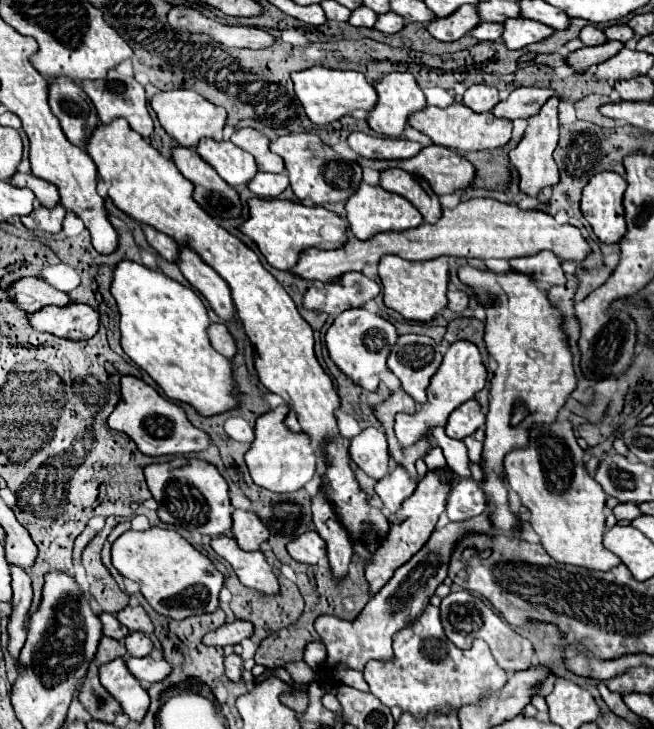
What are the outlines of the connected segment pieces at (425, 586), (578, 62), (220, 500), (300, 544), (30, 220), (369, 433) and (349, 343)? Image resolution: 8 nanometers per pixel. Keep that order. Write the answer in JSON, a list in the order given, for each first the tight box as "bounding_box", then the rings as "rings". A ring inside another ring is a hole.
[{"bounding_box":[315,512,491,670],"rings":[[[483,512],[473,520],[449,522],[445,528],[435,530],[431,538],[425,542],[425,546],[413,556],[413,560],[397,568],[393,578],[367,602],[367,606],[355,620],[345,622],[335,616],[319,616],[315,620],[315,630],[327,648],[327,660],[323,668],[335,668],[337,664],[345,664],[347,668],[363,670],[369,660],[383,660],[383,662],[393,660],[393,646],[391,646],[393,636],[421,616],[421,612],[429,604],[429,598],[435,594],[435,588],[447,578],[447,566],[455,542],[467,532],[489,534],[491,532],[489,512]]]},{"bounding_box":[567,40,625,70],"rings":[[[607,40],[605,44],[601,46],[585,46],[581,50],[575,50],[575,52],[569,52],[567,56],[567,62],[571,64],[573,70],[587,70],[589,66],[595,66],[595,64],[601,64],[605,60],[609,60],[611,56],[615,56],[621,48],[625,48],[625,44],[617,42],[617,40]]]},{"bounding_box":[145,458,233,538],"rings":[[[175,458],[173,462],[165,464],[149,464],[145,466],[145,480],[159,504],[157,516],[161,522],[185,528],[189,532],[207,534],[211,538],[221,536],[233,528],[233,506],[229,502],[227,482],[213,464],[197,458]]]},{"bounding_box":[287,532,325,564],"rings":[[[305,532],[287,544],[289,554],[303,564],[319,564],[325,558],[325,542],[317,532]]]},{"bounding_box":[21,204,65,234],"rings":[[[57,204],[53,210],[47,210],[43,206],[37,206],[29,216],[23,216],[21,222],[29,230],[59,234],[61,232],[63,218],[65,218],[65,208],[61,204]]]},{"bounding_box":[349,428,391,480],"rings":[[[367,428],[359,436],[355,436],[351,440],[349,454],[353,456],[353,462],[375,480],[381,480],[391,472],[387,438],[379,428]]]},{"bounding_box":[325,308,397,392],"rings":[[[353,308],[341,312],[333,324],[329,326],[325,334],[325,344],[329,350],[331,360],[337,364],[337,368],[349,376],[357,386],[377,392],[379,388],[379,376],[387,370],[387,358],[393,350],[393,344],[397,342],[397,330],[391,322],[385,318],[367,312],[365,308]]]}]

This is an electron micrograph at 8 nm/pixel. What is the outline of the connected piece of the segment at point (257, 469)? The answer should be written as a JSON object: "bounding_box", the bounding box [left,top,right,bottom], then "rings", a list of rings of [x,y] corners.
{"bounding_box":[245,404,317,492],"rings":[[[285,404],[269,410],[267,414],[257,418],[255,424],[255,440],[245,454],[245,462],[253,482],[271,492],[297,492],[301,490],[313,476],[317,468],[317,450],[313,450],[309,438],[305,434],[295,434],[285,428],[283,418],[289,408]]]}

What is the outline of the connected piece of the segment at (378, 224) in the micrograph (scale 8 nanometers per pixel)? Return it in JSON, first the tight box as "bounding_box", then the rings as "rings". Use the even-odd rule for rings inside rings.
{"bounding_box":[345,182,423,240],"rings":[[[365,182],[345,202],[345,210],[347,210],[349,226],[355,234],[355,238],[359,238],[359,240],[369,240],[377,232],[401,232],[401,230],[417,228],[419,224],[423,224],[423,216],[407,198],[403,198],[399,194],[389,194],[381,186],[369,186]]]}

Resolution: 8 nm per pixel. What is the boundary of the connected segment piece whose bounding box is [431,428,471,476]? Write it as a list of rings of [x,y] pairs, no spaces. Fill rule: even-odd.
[[[433,428],[431,436],[435,438],[435,442],[441,446],[449,468],[453,468],[453,472],[457,472],[459,476],[469,476],[469,458],[467,458],[467,448],[461,440],[453,440],[449,436],[445,436],[443,428]]]

